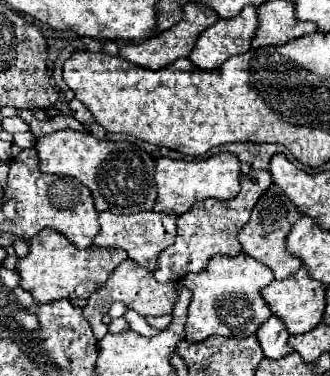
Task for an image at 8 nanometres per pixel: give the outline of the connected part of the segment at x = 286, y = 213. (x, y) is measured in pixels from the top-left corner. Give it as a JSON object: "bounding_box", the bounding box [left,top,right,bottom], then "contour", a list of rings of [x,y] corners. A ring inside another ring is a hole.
{"bounding_box":[237,184,301,280],"contour":[[[271,184],[267,188],[267,192],[263,192],[263,196],[257,200],[255,208],[251,210],[249,222],[241,228],[241,232],[239,232],[237,238],[239,238],[245,254],[249,254],[251,258],[267,264],[273,270],[275,280],[283,280],[283,278],[289,278],[293,272],[297,272],[301,268],[299,260],[295,260],[295,256],[289,256],[287,242],[285,242],[287,232],[291,230],[291,226],[295,224],[295,220],[301,218],[301,212],[289,200],[279,198],[281,194],[271,194],[271,190],[281,190],[281,188],[277,184]],[[263,224],[267,224],[267,226],[263,226]]]}

